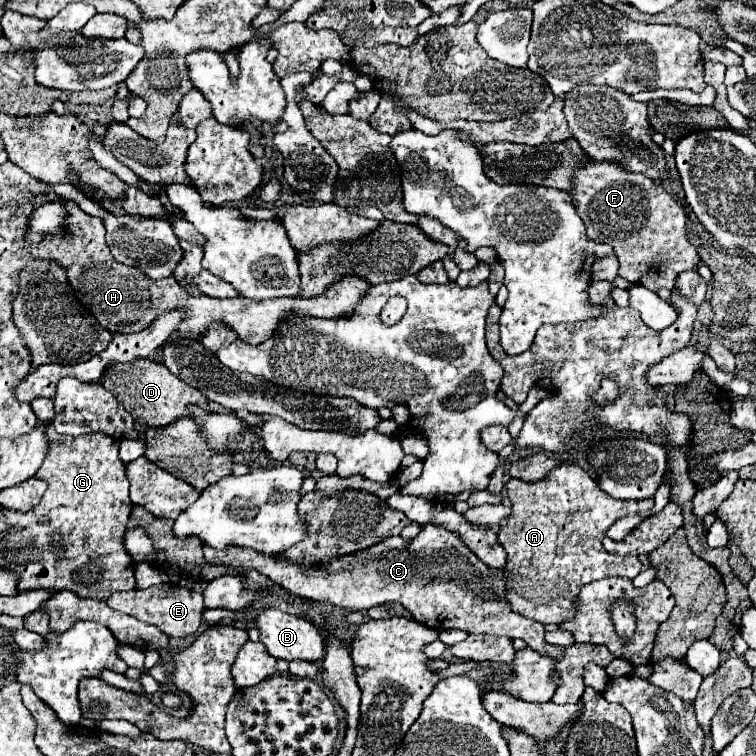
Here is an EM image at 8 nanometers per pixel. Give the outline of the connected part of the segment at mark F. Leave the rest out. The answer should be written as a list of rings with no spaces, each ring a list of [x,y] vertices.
[[[594,162],[578,172],[578,182],[572,188],[574,194],[574,204],[586,224],[586,232],[592,240],[612,244],[616,250],[616,256],[620,260],[620,276],[642,284],[650,290],[658,288],[672,288],[676,282],[676,276],[686,270],[696,270],[700,266],[700,256],[698,248],[688,240],[686,232],[686,214],[684,208],[676,204],[676,200],[660,186],[654,184],[652,180],[646,180],[646,176],[638,176],[632,172],[626,172],[618,168],[616,164],[606,164],[606,162]]]

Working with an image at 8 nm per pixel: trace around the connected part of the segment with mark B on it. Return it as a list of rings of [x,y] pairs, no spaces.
[[[268,606],[262,612],[258,612],[256,626],[260,630],[260,642],[276,658],[284,658],[288,662],[290,660],[312,660],[312,662],[316,660],[318,662],[324,658],[324,638],[320,634],[320,630],[304,618],[282,612],[276,606]]]

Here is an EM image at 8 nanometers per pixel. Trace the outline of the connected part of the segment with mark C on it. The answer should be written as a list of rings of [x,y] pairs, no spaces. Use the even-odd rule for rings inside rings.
[[[424,524],[420,534],[412,540],[404,540],[398,538],[400,542],[392,542],[392,538],[382,540],[376,546],[370,546],[366,550],[354,552],[354,554],[344,554],[344,556],[336,556],[332,558],[328,564],[298,564],[292,560],[282,560],[276,558],[276,554],[262,554],[258,550],[252,548],[240,548],[240,546],[228,546],[224,550],[214,550],[212,546],[204,546],[204,558],[206,562],[218,562],[218,564],[226,564],[226,566],[242,566],[242,568],[254,568],[260,574],[268,576],[270,580],[274,580],[276,584],[280,584],[284,590],[302,596],[302,598],[312,598],[318,602],[326,602],[326,604],[334,604],[340,608],[348,608],[348,610],[370,610],[374,606],[382,606],[382,604],[392,604],[398,602],[402,604],[406,610],[412,612],[416,622],[422,622],[434,630],[442,630],[442,628],[460,628],[460,630],[468,630],[470,634],[492,634],[492,636],[506,636],[506,638],[522,638],[532,650],[536,650],[542,656],[548,656],[554,660],[554,676],[558,676],[560,684],[552,696],[552,702],[556,704],[578,704],[584,692],[584,666],[588,662],[594,662],[598,666],[608,666],[616,656],[612,652],[608,652],[606,646],[594,646],[594,644],[572,644],[572,646],[554,646],[548,644],[544,640],[544,626],[536,620],[530,620],[518,612],[514,612],[510,608],[510,602],[506,600],[506,576],[504,570],[500,568],[490,568],[482,562],[478,562],[478,556],[474,556],[474,552],[470,552],[470,548],[466,548],[466,544],[462,542],[462,538],[456,532],[446,530],[444,526],[436,526],[436,524]]]

